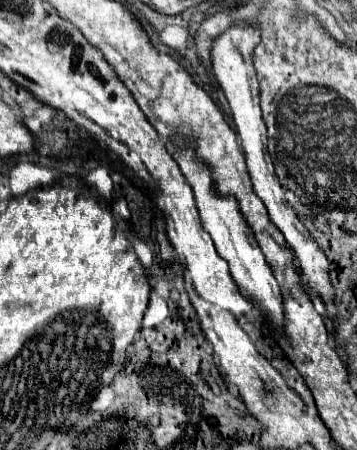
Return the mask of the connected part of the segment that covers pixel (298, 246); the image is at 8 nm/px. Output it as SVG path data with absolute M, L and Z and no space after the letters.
M237 24L233 28L229 28L227 32L223 32L221 36L215 38L213 42L213 74L219 80L229 106L233 110L233 120L241 138L241 146L245 152L245 160L247 160L247 170L253 182L253 190L255 194L263 200L267 214L271 218L271 222L283 232L287 244L291 246L291 250L295 252L297 260L299 260L299 270L307 280L307 288L309 292L317 294L319 300L325 306L325 318L333 320L337 316L337 308L335 308L335 288L331 284L329 278L329 260L323 252L323 248L315 242L315 238L311 236L311 232L301 224L301 220L297 218L297 214L293 212L293 208L287 204L281 182L273 170L273 162L271 156L267 152L267 128L263 126L261 120L261 108L259 108L259 82L257 82L257 74L253 68L253 48L257 46L261 34L255 26L249 24Z

